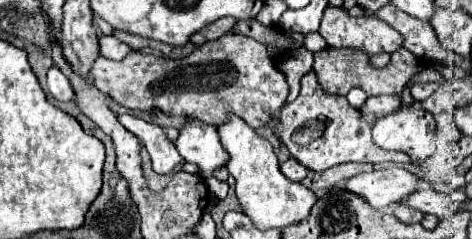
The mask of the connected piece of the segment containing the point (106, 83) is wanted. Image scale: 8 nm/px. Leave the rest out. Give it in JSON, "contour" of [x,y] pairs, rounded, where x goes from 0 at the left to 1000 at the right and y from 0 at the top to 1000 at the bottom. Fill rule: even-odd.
{"contour":[[[498,138],[477,146],[464,172],[422,188],[396,238],[375,247],[375,255],[294,222],[294,213],[273,222],[261,255],[235,255],[235,247],[210,238],[193,289],[193,339],[210,381],[227,389],[244,431],[252,431],[269,456],[282,456],[282,464],[337,456],[354,481],[409,490],[409,498],[422,498],[451,531],[472,523],[481,506],[481,481],[494,473],[494,481],[511,490],[528,531],[549,540],[553,523],[574,515],[578,481],[595,464],[595,448],[604,439],[604,414],[612,397],[608,339],[604,339],[600,305],[587,289],[583,255],[574,255],[561,188],[540,172],[536,155],[498,146]]]}

